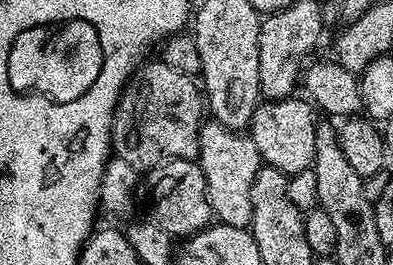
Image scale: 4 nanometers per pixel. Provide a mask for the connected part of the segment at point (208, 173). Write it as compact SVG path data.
M214 119L206 120L201 126L201 134L199 135L197 161L203 171L203 179L207 179L207 191L205 194L209 197L214 218L223 225L239 227L240 229L246 228L253 214L251 187L255 183L255 175L263 164L259 151L253 142L253 138L244 132L228 129Z

